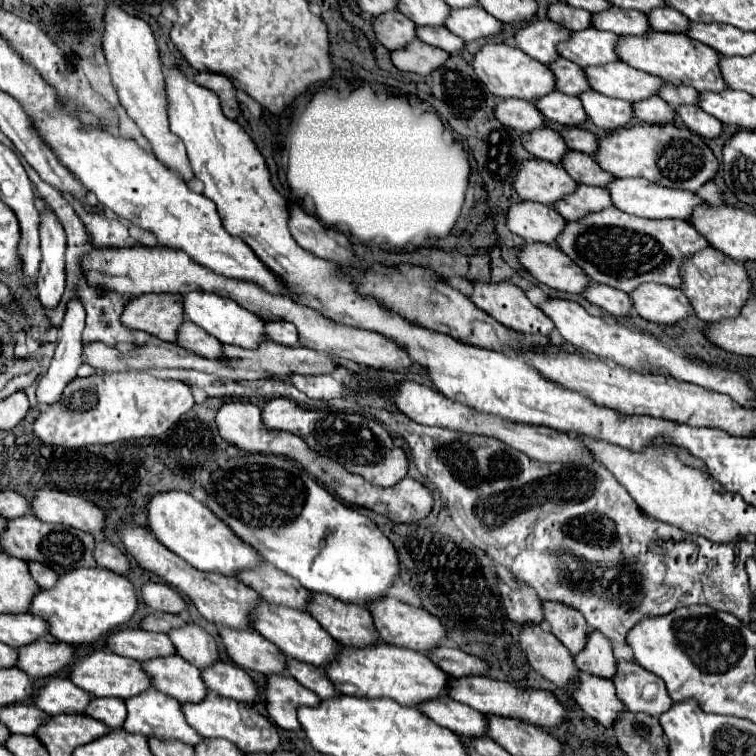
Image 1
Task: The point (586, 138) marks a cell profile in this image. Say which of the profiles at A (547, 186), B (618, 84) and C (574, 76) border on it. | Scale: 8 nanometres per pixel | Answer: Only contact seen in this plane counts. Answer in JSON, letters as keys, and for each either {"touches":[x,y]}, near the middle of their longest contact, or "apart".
{"A":"apart","B":"apart","C":"apart"}

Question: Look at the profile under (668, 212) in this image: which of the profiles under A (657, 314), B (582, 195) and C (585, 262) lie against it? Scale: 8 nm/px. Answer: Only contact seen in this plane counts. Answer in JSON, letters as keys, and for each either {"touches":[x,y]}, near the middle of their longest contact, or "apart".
{"A":"apart","B":{"touches":[608,195]},"C":{"touches":[646,218]}}

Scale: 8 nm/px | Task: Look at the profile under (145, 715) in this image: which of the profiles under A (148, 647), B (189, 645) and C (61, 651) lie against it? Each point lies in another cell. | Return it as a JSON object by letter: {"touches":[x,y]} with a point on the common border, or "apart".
{"A":"apart","B":"apart","C":"apart"}

